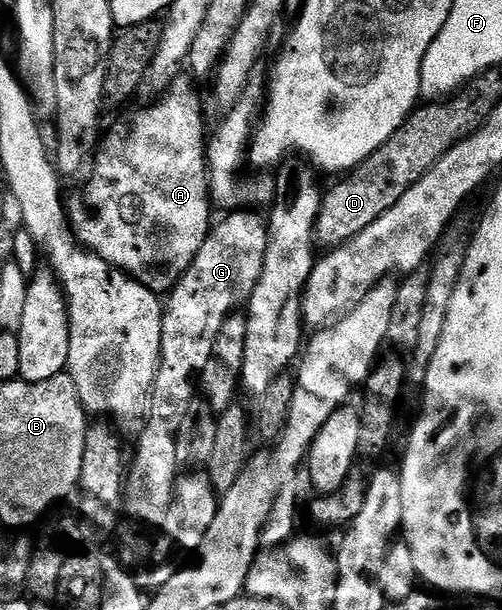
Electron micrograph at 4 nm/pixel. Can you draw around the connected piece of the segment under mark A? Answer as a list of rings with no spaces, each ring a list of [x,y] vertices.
[[[186,76],[176,77],[160,96],[164,97],[156,105],[141,110],[127,129],[115,129],[100,140],[89,166],[91,178],[87,181],[87,205],[91,210],[79,209],[69,217],[74,236],[84,249],[160,295],[175,288],[213,228],[207,167],[209,133],[203,130],[199,93],[191,86],[192,78]]]

